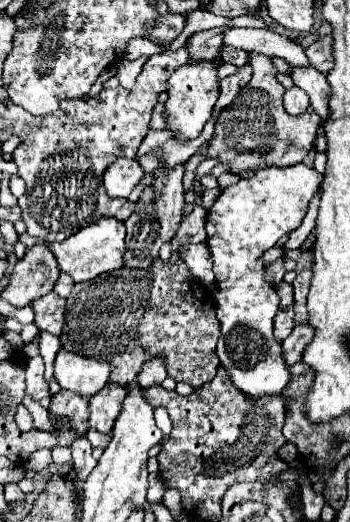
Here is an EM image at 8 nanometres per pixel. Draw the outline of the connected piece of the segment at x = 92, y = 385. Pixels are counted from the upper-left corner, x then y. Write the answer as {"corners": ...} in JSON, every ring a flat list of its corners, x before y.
{"corners":[[60,349,54,359,54,377,62,389,78,395,98,393,110,375,112,367,108,363,98,363,88,357]]}

